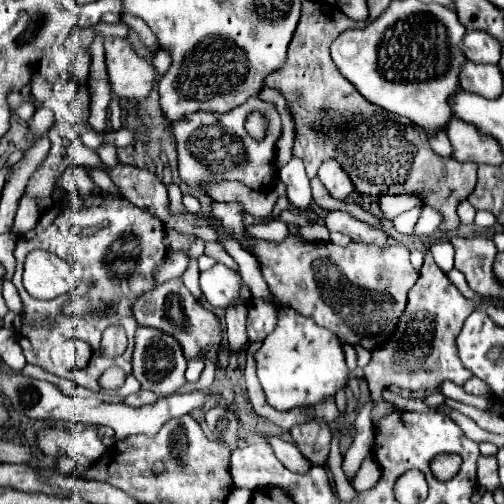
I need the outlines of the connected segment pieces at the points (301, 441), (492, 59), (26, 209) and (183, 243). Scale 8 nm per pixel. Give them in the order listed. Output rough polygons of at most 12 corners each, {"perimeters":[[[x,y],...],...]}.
{"perimeters":[[[325,420],[297,424],[293,440],[313,464],[325,464],[331,428]],[[483,30],[463,36],[463,54],[497,64],[501,44]],[[23,194],[14,218],[13,232],[33,228],[41,214],[35,198]],[[173,228],[165,232],[169,252],[189,250],[197,240],[193,234],[183,234]]]}

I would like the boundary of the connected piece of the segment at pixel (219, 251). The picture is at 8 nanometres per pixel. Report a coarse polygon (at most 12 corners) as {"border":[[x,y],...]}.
{"border":[[207,242],[205,254],[239,272],[235,262],[219,242]]}

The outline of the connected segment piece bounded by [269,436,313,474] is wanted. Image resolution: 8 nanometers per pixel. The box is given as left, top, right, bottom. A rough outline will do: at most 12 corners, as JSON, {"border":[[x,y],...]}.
{"border":[[269,438],[277,458],[297,474],[313,466],[295,444]]}

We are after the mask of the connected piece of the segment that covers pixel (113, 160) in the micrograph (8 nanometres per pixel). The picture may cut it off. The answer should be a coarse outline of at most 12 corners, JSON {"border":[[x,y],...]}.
{"border":[[105,144],[97,150],[107,166],[117,166],[117,148]]}

